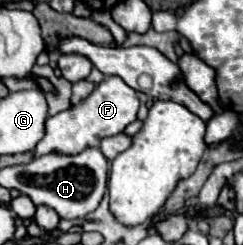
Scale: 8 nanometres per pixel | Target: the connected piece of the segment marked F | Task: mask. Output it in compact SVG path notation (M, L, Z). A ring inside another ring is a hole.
M109 76L105 78L87 100L81 104L47 118L45 122L45 136L35 148L35 156L43 156L49 152L61 152L61 154L79 154L87 146L97 146L103 138L121 134L131 122L137 120L139 112L139 96L137 92L127 86L119 76Z

